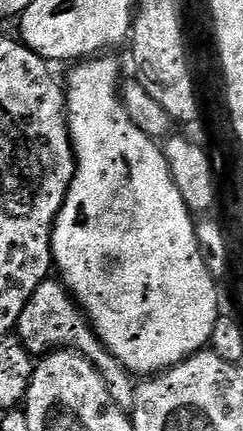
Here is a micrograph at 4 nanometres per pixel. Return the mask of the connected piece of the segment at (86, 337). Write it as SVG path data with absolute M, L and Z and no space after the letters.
M48 278L37 286L37 290L33 290L29 302L25 302L25 310L21 310L19 315L17 335L25 350L35 358L48 355L49 350L70 350L81 354L97 370L97 374L101 374L109 390L109 398L113 398L113 402L117 402L121 409L134 408L137 384L132 373L128 372L125 366L121 366L114 354L99 341L99 335L91 329L82 308L58 279Z

